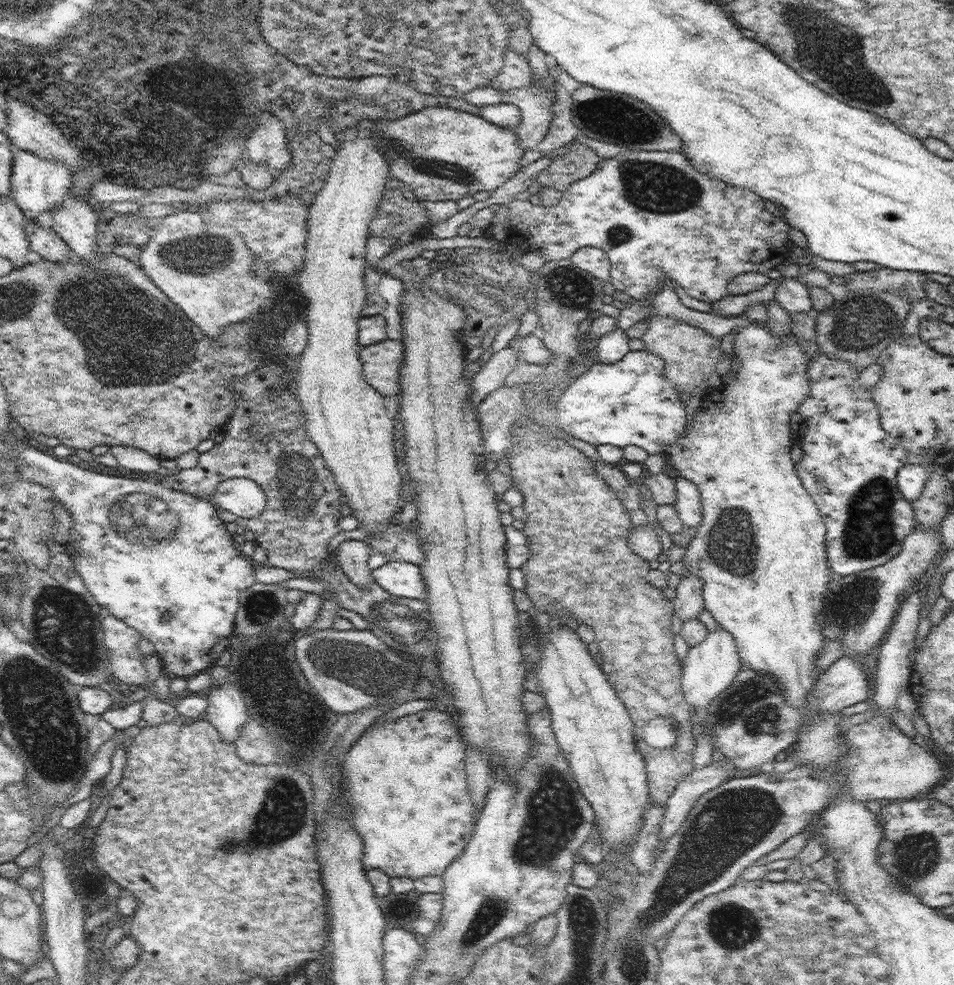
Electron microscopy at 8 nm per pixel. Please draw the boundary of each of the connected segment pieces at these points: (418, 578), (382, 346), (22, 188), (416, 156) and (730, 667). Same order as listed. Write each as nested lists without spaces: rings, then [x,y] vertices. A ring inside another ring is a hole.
[[[388,561],[371,571],[374,581],[390,595],[426,601],[426,585],[421,568],[414,563]]]
[[[391,339],[360,347],[359,357],[366,382],[389,401],[400,392],[400,369],[405,358],[404,342]]]
[[[18,147],[14,151],[12,161],[9,196],[30,221],[36,221],[42,212],[48,212],[59,205],[67,194],[71,184],[72,170],[64,162],[51,161]]]
[[[422,107],[422,110],[395,121],[374,118],[372,128],[375,132],[373,139],[377,147],[379,146],[379,151],[384,153],[385,161],[388,161],[390,176],[409,184],[420,202],[457,201],[460,198],[474,196],[481,190],[492,192],[521,169],[521,160],[526,151],[519,145],[516,128],[499,127],[480,116],[452,108]]]
[[[718,627],[714,632],[709,632],[700,644],[693,646],[685,657],[684,664],[681,665],[683,675],[681,676],[681,687],[687,701],[695,706],[695,710],[704,713],[708,705],[723,693],[742,666],[733,636],[722,627]]]

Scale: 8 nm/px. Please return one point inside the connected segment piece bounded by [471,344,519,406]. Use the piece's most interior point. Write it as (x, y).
(497, 366)

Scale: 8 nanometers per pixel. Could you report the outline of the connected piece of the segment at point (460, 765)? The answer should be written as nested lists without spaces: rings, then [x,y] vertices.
[[[424,709],[424,710],[421,710],[421,711],[420,711],[420,712],[416,712],[416,713],[414,713],[414,714],[410,714],[410,715],[408,715],[408,716],[403,716],[403,717],[402,717],[402,718],[399,718],[399,719],[398,719],[398,720],[396,720],[396,722],[390,722],[390,720],[378,720],[378,721],[376,721],[376,722],[375,722],[375,723],[374,723],[374,724],[373,724],[373,725],[370,725],[370,727],[368,727],[368,729],[366,729],[366,731],[364,731],[364,735],[361,735],[361,736],[360,736],[360,737],[359,737],[359,739],[358,739],[358,740],[357,740],[357,741],[356,741],[356,742],[355,742],[355,743],[354,743],[354,744],[352,744],[352,745],[351,745],[351,748],[350,748],[350,749],[349,749],[349,751],[348,751],[348,754],[347,754],[347,755],[346,755],[346,762],[340,762],[340,764],[341,764],[341,766],[339,766],[339,770],[338,770],[338,773],[340,773],[340,774],[341,774],[341,778],[344,778],[344,786],[346,786],[346,788],[343,788],[343,792],[348,792],[348,796],[343,796],[343,798],[348,798],[348,800],[350,800],[350,804],[352,804],[352,812],[354,812],[354,816],[352,816],[352,818],[350,818],[350,812],[349,812],[349,819],[350,819],[350,820],[351,820],[351,821],[352,821],[352,822],[353,822],[353,823],[354,823],[354,826],[355,826],[355,829],[356,829],[356,830],[357,830],[357,831],[358,831],[358,832],[359,832],[359,833],[360,833],[360,836],[361,836],[361,837],[362,837],[362,840],[363,840],[363,841],[364,841],[364,846],[365,846],[365,851],[364,851],[364,856],[363,856],[363,859],[362,859],[362,862],[363,862],[363,867],[364,867],[364,868],[365,868],[365,870],[366,870],[366,871],[367,871],[367,870],[370,870],[370,869],[373,869],[373,868],[379,868],[379,869],[380,869],[380,870],[383,870],[383,871],[384,871],[384,872],[385,872],[385,873],[386,873],[386,874],[387,874],[387,875],[388,875],[388,876],[389,876],[389,877],[390,877],[390,878],[400,878],[400,877],[408,877],[408,878],[411,878],[411,879],[413,879],[413,880],[414,880],[414,881],[415,881],[415,880],[416,880],[416,879],[418,879],[418,878],[422,878],[422,877],[426,877],[426,876],[430,876],[430,875],[432,875],[432,876],[442,876],[442,875],[443,875],[443,874],[444,874],[444,871],[445,871],[445,870],[447,870],[447,868],[448,868],[448,866],[450,866],[450,864],[452,864],[452,863],[453,863],[453,862],[454,862],[454,860],[456,860],[456,858],[458,858],[458,857],[459,857],[459,856],[460,856],[460,855],[461,855],[461,854],[462,854],[462,853],[463,853],[463,852],[464,852],[464,849],[465,849],[465,848],[466,848],[466,845],[467,845],[467,844],[468,844],[468,842],[470,842],[470,838],[472,838],[472,830],[475,830],[475,828],[474,828],[474,808],[472,808],[472,800],[470,800],[470,792],[468,792],[468,784],[466,784],[466,772],[464,772],[464,750],[466,750],[466,746],[464,746],[464,744],[465,744],[465,742],[464,742],[464,740],[463,740],[463,736],[462,736],[462,735],[460,735],[460,733],[459,733],[459,732],[458,732],[458,729],[457,729],[457,726],[456,726],[456,725],[455,725],[455,724],[454,724],[454,720],[453,720],[453,718],[452,718],[452,716],[450,716],[450,714],[448,714],[448,712],[447,712],[447,711],[438,711],[438,709]]]

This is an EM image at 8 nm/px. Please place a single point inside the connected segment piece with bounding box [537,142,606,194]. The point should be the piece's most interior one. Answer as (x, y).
(582, 161)

